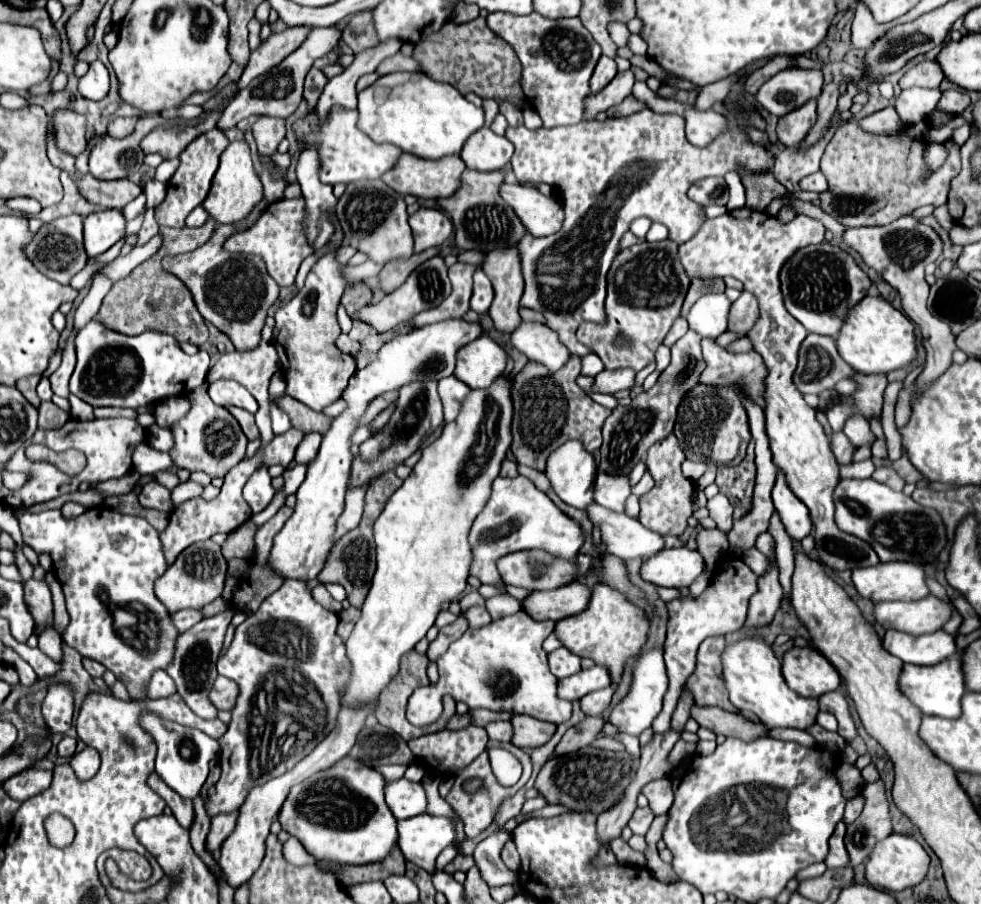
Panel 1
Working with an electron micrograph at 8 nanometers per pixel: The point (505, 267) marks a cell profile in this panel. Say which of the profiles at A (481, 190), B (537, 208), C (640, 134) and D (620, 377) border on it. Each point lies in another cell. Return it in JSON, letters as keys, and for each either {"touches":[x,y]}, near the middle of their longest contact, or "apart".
{"A":{"touches":[501,248]},"B":"apart","C":{"touches":[522,274]},"D":"apart"}

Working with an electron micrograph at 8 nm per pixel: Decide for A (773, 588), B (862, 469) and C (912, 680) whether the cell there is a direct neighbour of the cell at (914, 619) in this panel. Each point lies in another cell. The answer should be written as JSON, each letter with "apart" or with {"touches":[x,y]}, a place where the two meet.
{"A":"apart","B":"apart","C":"apart"}

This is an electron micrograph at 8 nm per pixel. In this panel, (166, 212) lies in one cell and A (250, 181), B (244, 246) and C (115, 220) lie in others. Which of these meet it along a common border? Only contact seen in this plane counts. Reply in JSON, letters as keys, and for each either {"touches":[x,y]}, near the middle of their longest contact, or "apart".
{"A":{"touches":[215,173]},"B":"apart","C":"apart"}

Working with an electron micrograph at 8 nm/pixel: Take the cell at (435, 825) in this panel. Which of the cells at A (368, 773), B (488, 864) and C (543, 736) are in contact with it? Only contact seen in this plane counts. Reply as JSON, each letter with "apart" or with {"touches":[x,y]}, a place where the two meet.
{"A":{"touches":[397,833]},"B":"apart","C":"apart"}

